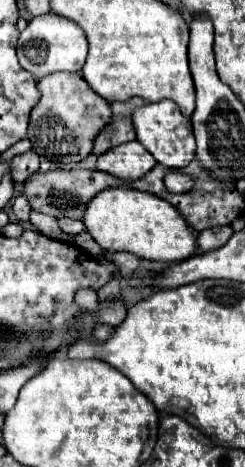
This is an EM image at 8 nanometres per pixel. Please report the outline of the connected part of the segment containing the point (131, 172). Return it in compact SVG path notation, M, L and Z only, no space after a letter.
M126 142L120 144L116 148L110 148L108 152L98 156L96 168L102 172L108 172L120 180L138 180L140 176L144 176L146 172L150 172L154 168L156 160L152 158L152 154L138 142Z

